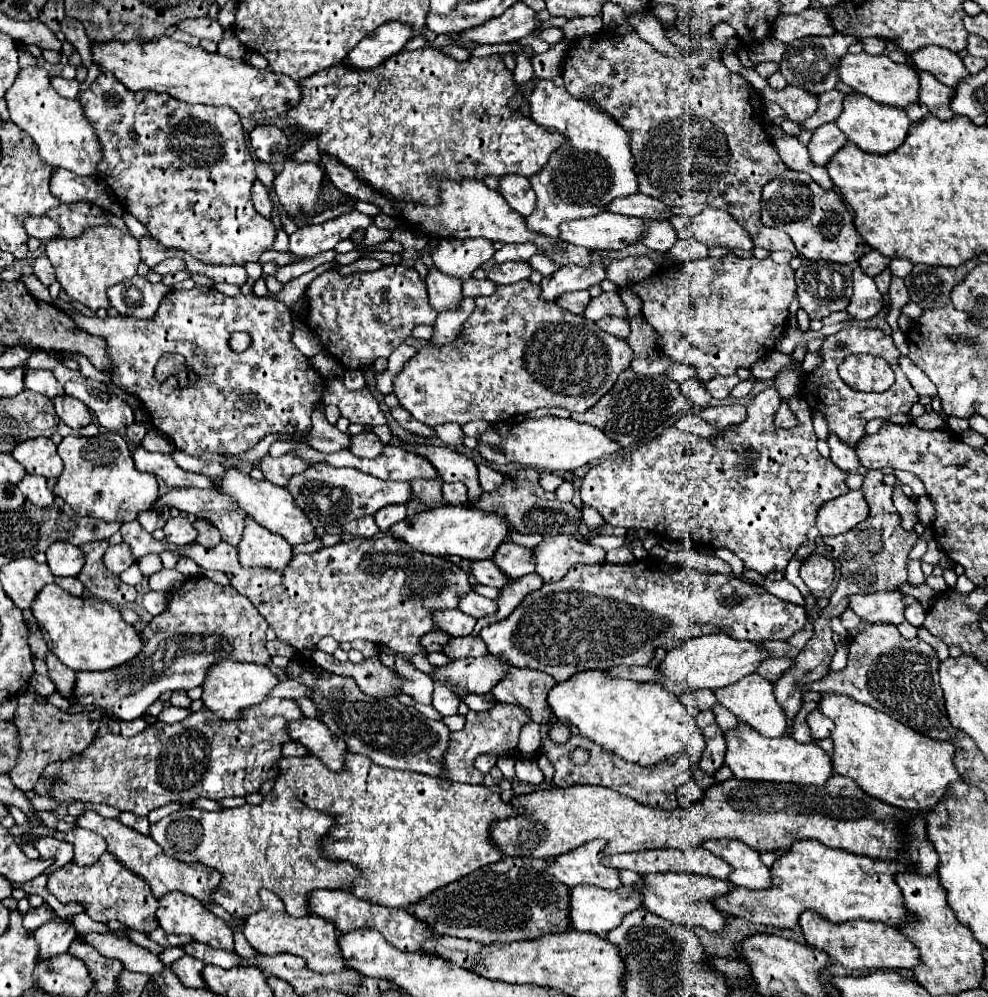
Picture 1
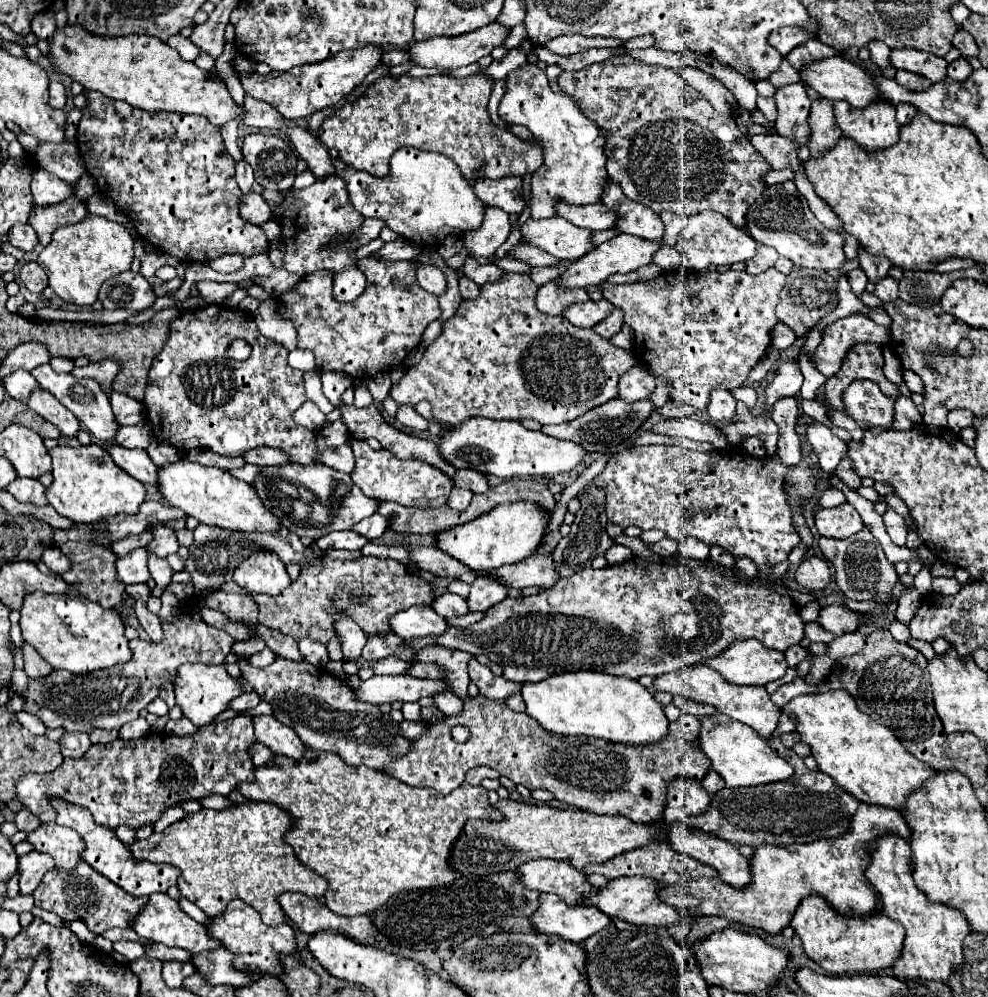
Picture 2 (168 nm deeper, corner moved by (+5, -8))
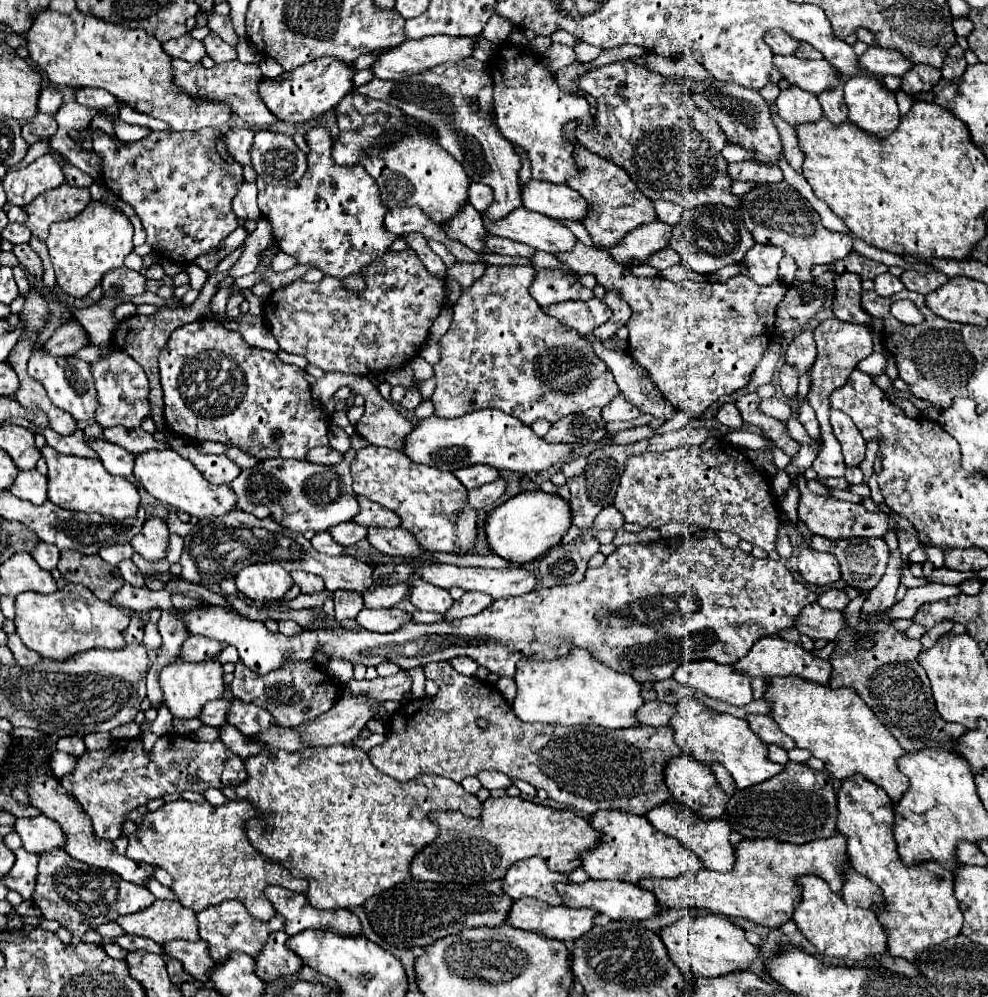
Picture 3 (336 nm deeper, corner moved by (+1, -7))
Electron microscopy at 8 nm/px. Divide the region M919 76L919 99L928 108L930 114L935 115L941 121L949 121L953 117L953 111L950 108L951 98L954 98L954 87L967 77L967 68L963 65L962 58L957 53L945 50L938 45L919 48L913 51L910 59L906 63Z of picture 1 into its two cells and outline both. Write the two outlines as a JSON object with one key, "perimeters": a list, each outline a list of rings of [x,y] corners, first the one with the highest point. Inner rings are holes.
{"perimeters":[[[[938,45],[919,48],[913,51],[910,59],[918,69],[928,71],[943,85],[955,87],[967,77],[967,68],[957,53],[945,50]]],[[[911,59],[906,63],[919,76],[919,99],[928,108],[930,114],[935,115],[941,121],[949,121],[953,117],[953,111],[950,108],[951,98],[954,98],[954,88],[943,85],[933,74],[917,68]]]]}

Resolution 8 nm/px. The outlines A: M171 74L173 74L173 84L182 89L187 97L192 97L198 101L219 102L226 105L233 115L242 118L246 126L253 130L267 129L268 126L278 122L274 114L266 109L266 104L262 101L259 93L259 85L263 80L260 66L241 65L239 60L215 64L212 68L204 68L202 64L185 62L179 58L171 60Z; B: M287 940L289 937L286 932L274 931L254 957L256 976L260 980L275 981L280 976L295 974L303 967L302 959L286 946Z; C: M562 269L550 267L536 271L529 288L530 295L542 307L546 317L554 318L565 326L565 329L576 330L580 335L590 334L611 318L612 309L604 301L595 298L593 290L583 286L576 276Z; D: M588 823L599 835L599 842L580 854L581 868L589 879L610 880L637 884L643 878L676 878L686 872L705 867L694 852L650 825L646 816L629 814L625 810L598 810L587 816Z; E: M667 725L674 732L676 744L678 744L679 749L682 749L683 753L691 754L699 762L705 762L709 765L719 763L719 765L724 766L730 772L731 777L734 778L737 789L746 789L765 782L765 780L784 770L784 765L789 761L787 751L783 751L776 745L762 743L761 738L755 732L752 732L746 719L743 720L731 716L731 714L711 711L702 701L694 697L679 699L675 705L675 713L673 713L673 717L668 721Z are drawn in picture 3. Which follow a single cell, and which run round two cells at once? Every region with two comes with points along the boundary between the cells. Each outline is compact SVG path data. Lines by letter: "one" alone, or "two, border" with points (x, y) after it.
A: one
B: one
C: two, border (594, 298), (585, 300), (569, 299), (542, 307)
D: one
E: two, border (767, 745), (765, 756), (783, 765)

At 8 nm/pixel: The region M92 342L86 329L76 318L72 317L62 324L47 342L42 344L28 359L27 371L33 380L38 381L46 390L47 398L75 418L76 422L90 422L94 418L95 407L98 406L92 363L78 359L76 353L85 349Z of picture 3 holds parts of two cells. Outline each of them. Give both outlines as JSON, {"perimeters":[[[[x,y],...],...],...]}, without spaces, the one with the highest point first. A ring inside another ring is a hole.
{"perimeters":[[[[72,317],[62,324],[47,342],[42,344],[43,350],[52,355],[71,356],[76,355],[78,350],[85,349],[92,342],[86,329],[76,318]]],[[[38,348],[28,359],[27,371],[28,375],[46,390],[47,398],[50,398],[58,409],[71,414],[71,418],[75,418],[77,423],[90,422],[94,418],[98,399],[91,362],[78,359],[76,355],[52,355],[49,351]]]]}

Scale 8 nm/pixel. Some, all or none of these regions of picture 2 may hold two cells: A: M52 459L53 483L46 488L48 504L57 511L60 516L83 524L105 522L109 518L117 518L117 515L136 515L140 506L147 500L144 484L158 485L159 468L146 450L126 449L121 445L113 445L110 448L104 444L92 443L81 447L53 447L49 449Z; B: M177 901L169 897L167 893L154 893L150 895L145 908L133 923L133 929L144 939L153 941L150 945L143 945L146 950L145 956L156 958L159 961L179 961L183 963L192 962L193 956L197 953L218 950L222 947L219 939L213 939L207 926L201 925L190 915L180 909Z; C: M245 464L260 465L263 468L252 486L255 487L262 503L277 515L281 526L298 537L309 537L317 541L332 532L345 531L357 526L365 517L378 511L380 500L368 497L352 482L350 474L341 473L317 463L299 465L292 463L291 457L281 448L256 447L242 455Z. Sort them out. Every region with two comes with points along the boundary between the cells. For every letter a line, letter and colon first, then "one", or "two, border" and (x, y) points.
A: two, border (109, 448), (108, 452), (111, 459), (127, 474), (130, 474), (143, 484)
B: two, border (153, 943), (161, 942), (169, 946), (185, 948), (193, 955)
C: two, border (290, 462), (280, 465), (268, 465), (263, 468)

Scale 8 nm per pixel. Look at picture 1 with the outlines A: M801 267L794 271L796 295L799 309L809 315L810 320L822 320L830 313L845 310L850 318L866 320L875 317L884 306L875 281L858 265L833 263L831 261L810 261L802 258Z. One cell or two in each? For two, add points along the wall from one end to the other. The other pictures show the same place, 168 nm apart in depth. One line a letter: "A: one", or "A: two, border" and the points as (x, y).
A: two, border (853, 265), (851, 268), (852, 291), (844, 309)

